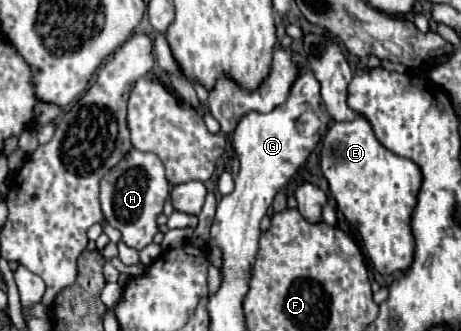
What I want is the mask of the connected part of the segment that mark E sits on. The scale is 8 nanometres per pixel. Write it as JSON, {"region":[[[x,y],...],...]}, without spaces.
{"region":[[[357,116],[353,122],[333,122],[327,130],[321,150],[321,170],[337,209],[357,228],[361,246],[375,264],[375,270],[383,276],[409,270],[415,254],[411,216],[423,182],[419,166],[383,148],[371,132],[367,118]]]}

